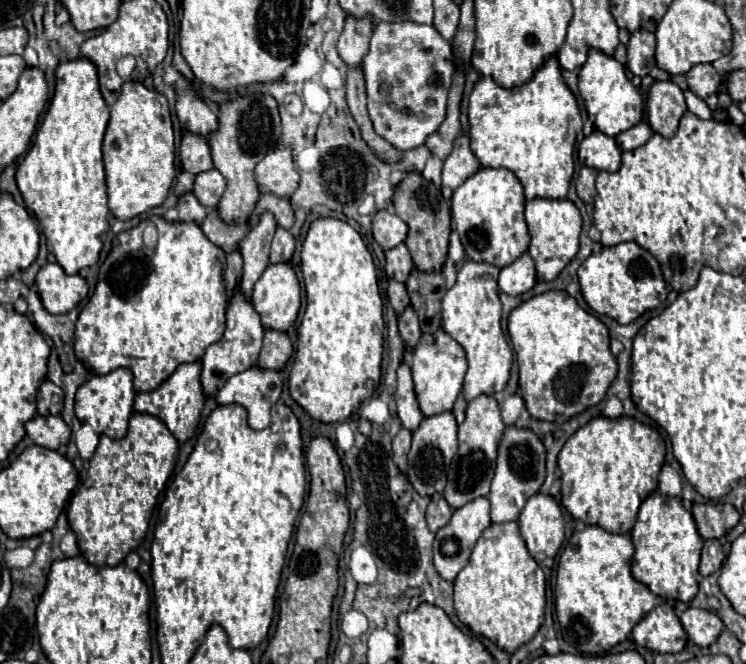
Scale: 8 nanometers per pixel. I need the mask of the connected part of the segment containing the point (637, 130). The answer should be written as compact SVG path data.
M641 122L635 128L629 128L627 132L621 132L619 136L615 136L615 140L617 140L617 144L619 144L621 150L635 150L635 148L643 146L651 138L651 134L653 132L651 132L649 124Z

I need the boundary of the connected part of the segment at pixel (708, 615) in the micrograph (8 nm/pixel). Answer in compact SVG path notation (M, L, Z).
M687 608L679 618L689 640L697 646L711 646L725 628L715 612L701 608Z

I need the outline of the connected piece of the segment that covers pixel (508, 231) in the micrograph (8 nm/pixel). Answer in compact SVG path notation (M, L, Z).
M479 168L467 178L451 198L451 216L461 244L473 262L505 268L527 252L529 232L523 216L525 196L517 176L507 168Z

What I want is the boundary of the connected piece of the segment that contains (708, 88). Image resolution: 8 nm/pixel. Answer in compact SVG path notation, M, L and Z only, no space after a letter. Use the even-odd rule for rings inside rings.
M697 64L687 74L687 84L693 94L699 98L707 98L709 94L715 94L721 84L721 74L711 64Z

